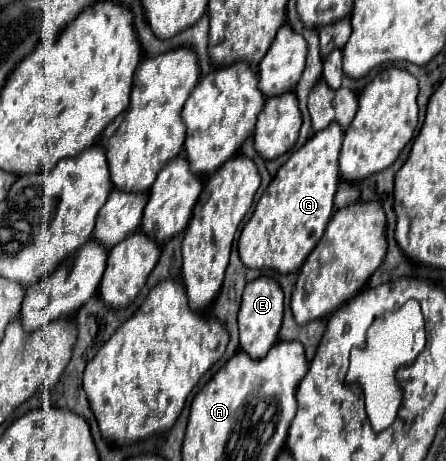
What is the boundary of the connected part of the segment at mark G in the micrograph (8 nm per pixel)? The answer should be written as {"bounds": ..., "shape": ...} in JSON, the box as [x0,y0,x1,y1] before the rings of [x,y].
{"bounds":[238,122,342,274],"shape":[[[334,122],[316,132],[288,162],[284,162],[262,194],[250,220],[244,224],[238,252],[248,268],[272,268],[288,274],[298,272],[310,250],[322,238],[326,224],[332,216],[332,202],[340,182],[338,156],[342,144],[342,128]]]}

